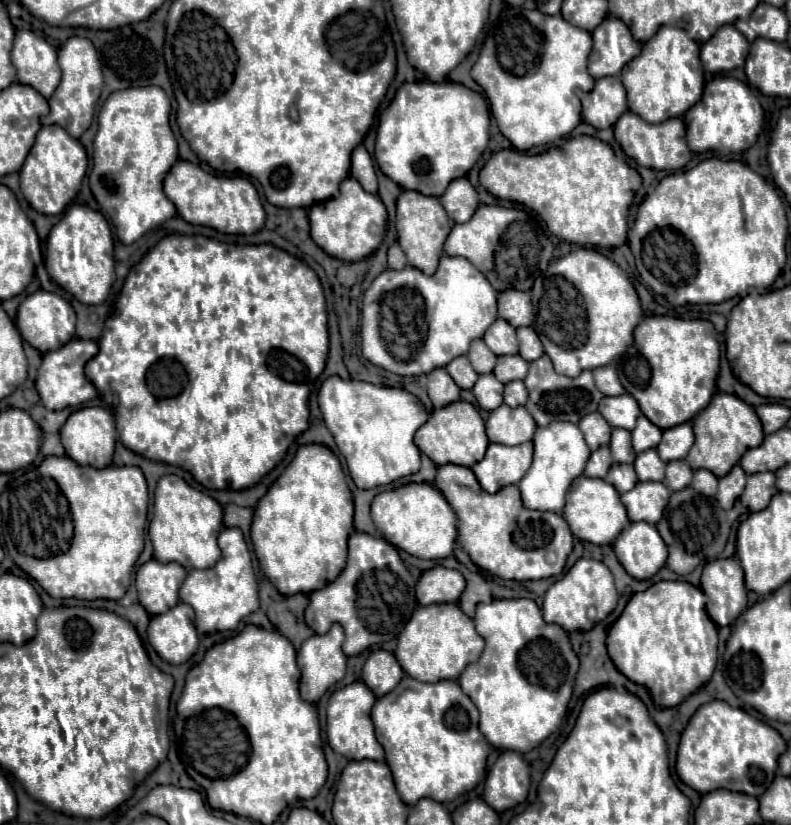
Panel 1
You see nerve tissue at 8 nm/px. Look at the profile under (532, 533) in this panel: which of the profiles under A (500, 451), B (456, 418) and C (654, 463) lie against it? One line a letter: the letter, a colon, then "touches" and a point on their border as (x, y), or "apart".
A: touches (483, 488)
B: touches (454, 463)
C: apart

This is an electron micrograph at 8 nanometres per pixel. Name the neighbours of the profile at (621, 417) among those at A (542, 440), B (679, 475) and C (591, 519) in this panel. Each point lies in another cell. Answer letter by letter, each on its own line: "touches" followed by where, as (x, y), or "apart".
A: apart
B: apart
C: apart

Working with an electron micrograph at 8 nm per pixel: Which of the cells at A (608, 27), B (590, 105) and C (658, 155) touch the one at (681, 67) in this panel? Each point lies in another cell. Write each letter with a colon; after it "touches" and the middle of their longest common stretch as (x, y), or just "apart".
A: touches (631, 59)
B: touches (625, 91)
C: touches (652, 123)

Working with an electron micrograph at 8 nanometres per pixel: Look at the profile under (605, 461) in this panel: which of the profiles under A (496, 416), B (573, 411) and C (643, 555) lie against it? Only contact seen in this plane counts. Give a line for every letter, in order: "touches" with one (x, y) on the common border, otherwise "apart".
A: apart
B: apart
C: apart

